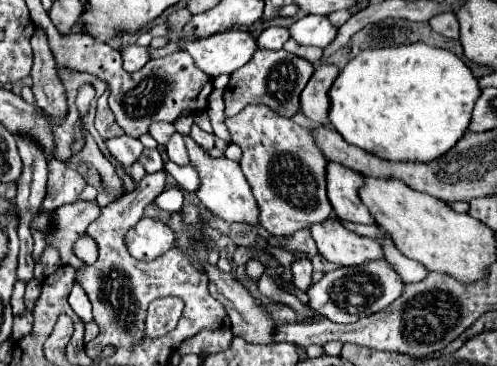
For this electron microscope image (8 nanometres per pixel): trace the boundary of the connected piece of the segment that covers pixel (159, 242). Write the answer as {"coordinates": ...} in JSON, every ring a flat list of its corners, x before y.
{"coordinates":[[141,219,125,235,129,253,139,261,153,261,173,247,173,231,157,219]]}

